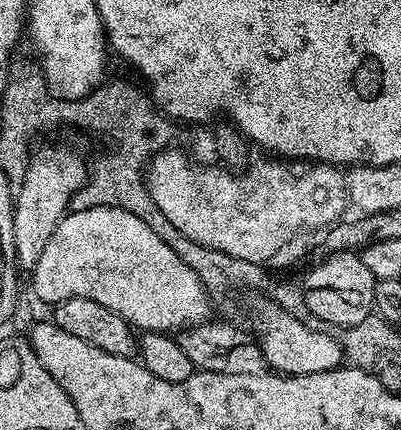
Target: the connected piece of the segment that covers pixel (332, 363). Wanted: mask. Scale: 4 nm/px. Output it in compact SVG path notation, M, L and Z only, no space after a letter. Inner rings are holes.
M262 297L257 302L259 303L250 311L250 323L254 326L252 335L254 339L258 338L258 347L266 358L267 368L284 375L307 375L324 373L343 366L342 344L335 336L333 339L329 335L329 330L301 323L294 311L284 309L272 299Z

